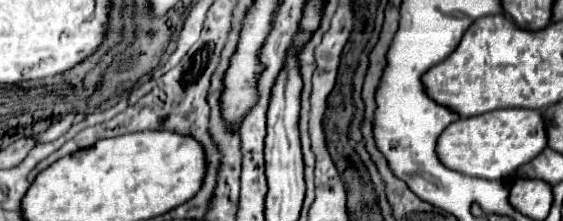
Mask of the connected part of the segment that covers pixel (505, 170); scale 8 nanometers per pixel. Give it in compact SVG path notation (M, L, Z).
M499 109L451 123L439 139L439 157L449 169L483 179L505 179L521 165L533 161L547 147L547 129L541 111Z

